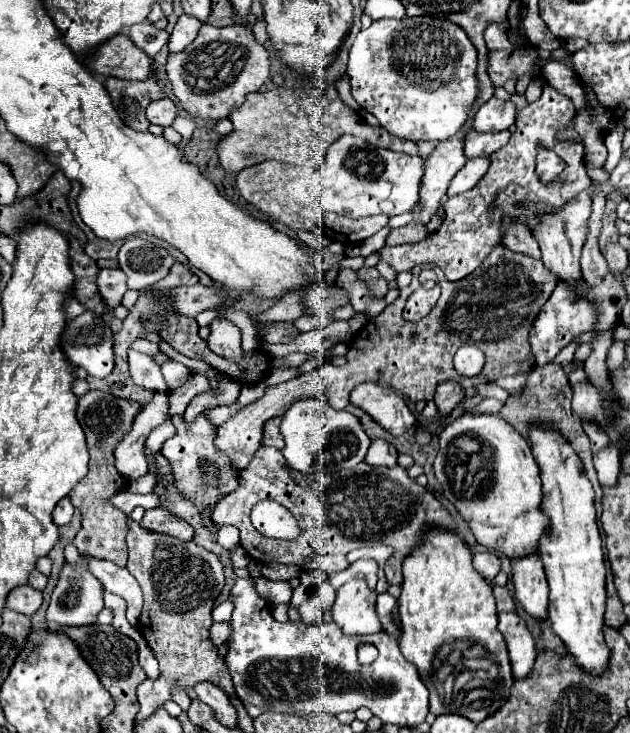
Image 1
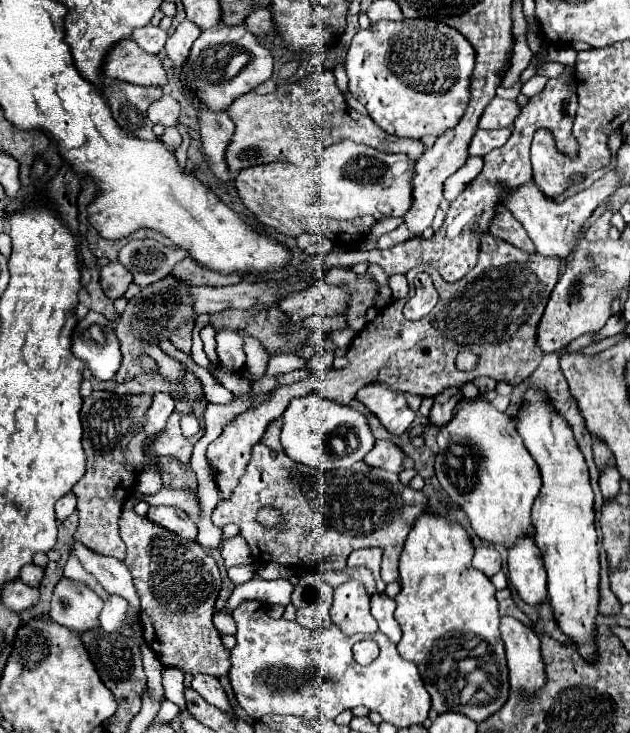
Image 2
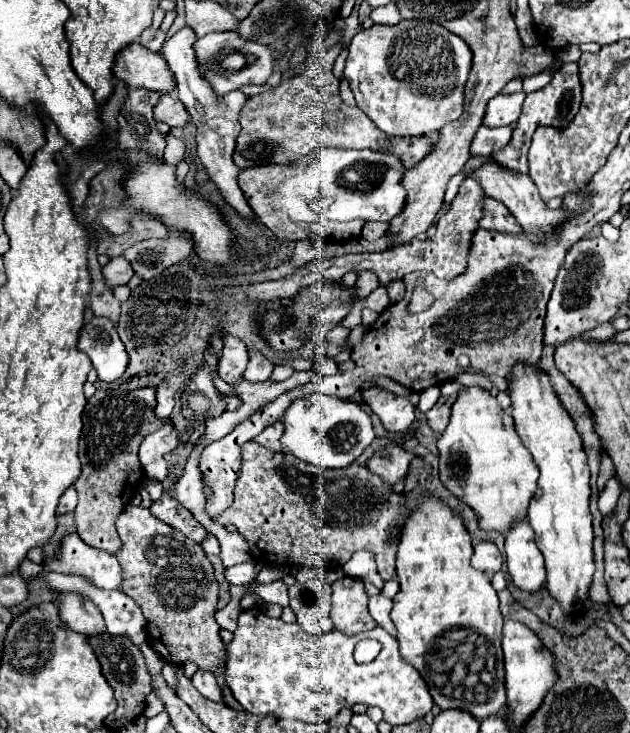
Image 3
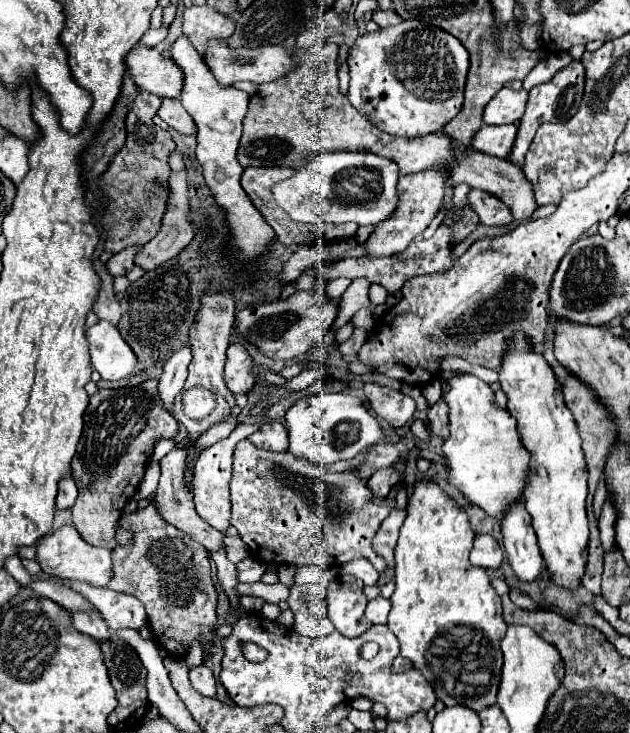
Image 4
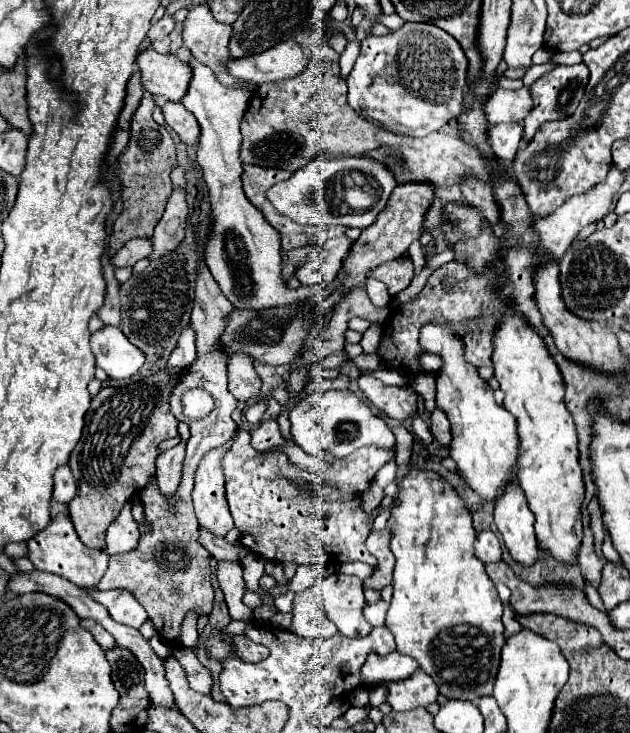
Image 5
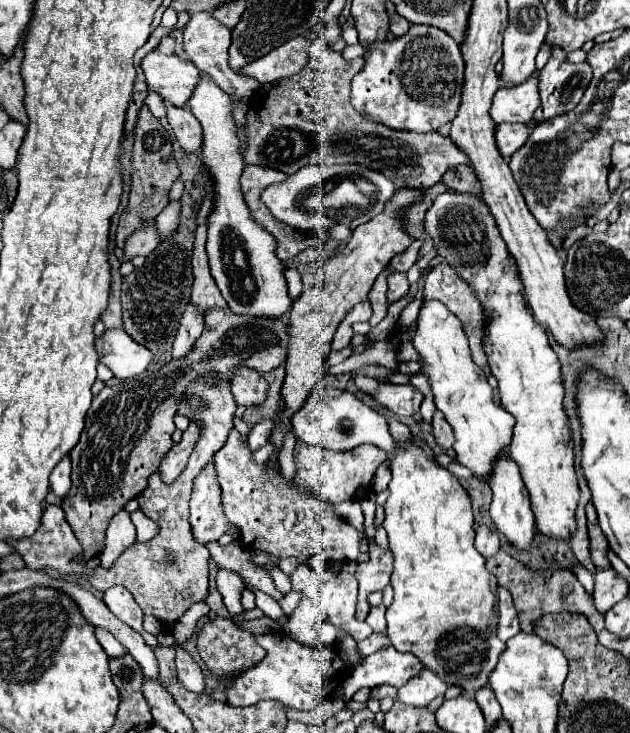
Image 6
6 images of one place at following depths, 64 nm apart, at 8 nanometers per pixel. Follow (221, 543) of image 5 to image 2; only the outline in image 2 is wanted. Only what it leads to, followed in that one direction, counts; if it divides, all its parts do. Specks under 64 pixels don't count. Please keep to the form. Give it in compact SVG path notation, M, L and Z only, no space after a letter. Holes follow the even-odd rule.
M152 506L146 516L152 522L156 522L188 540L196 540L196 536L198 536L198 526L194 524L194 520L190 520L190 516L176 506Z

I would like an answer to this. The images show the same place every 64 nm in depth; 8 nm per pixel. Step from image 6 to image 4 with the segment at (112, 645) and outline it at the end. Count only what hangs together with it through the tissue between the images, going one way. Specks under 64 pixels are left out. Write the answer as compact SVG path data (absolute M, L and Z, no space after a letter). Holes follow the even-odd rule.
M74 612L72 618L74 618L74 628L84 634L90 634L96 642L110 640L112 634L110 634L106 622L100 620L100 616L96 612Z

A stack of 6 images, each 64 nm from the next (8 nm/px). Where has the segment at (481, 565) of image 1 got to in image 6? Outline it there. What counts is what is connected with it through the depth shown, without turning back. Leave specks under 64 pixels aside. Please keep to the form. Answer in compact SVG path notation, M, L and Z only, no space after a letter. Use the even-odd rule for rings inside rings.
M480 524L476 528L476 550L484 558L490 558L500 550L500 540L498 540L498 534L494 532L494 528L490 528L486 524Z

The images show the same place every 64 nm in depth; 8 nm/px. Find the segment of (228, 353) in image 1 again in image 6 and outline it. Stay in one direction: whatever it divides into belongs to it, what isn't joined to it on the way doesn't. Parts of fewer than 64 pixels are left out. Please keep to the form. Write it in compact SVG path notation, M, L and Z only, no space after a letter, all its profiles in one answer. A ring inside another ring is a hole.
M238 368L232 380L232 396L238 406L258 408L264 404L268 392L268 382L254 370Z

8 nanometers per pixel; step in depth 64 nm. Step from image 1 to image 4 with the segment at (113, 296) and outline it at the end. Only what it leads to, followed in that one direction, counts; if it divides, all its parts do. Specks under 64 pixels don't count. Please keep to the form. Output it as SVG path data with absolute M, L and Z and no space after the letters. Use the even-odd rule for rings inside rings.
M132 246L132 248L124 248L124 252L118 252L114 254L110 260L108 260L108 272L112 276L116 274L128 274L134 266L134 258L136 258L136 252L140 252L140 246Z

